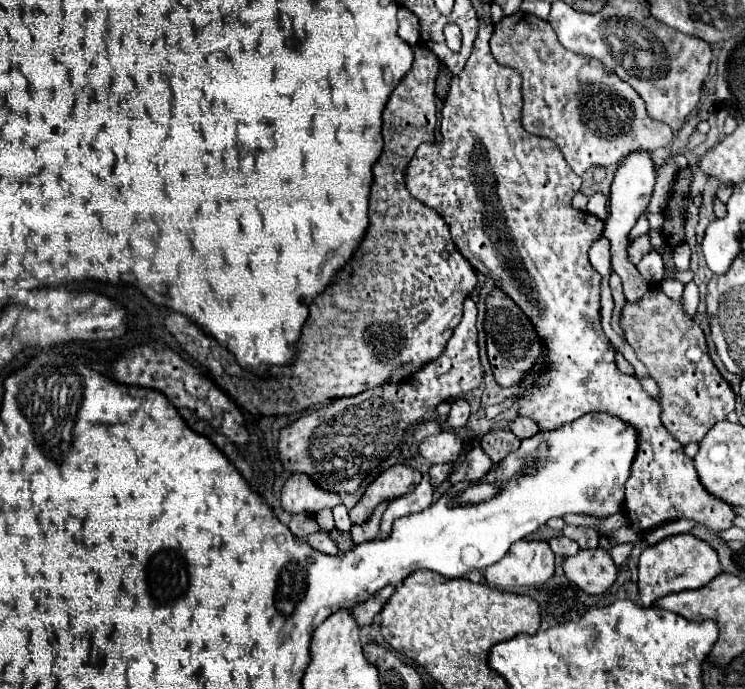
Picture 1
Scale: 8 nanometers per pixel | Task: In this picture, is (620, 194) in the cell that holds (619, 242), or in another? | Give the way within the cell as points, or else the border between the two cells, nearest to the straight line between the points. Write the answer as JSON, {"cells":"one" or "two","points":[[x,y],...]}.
{"cells":"one","points":[[623,218]]}

